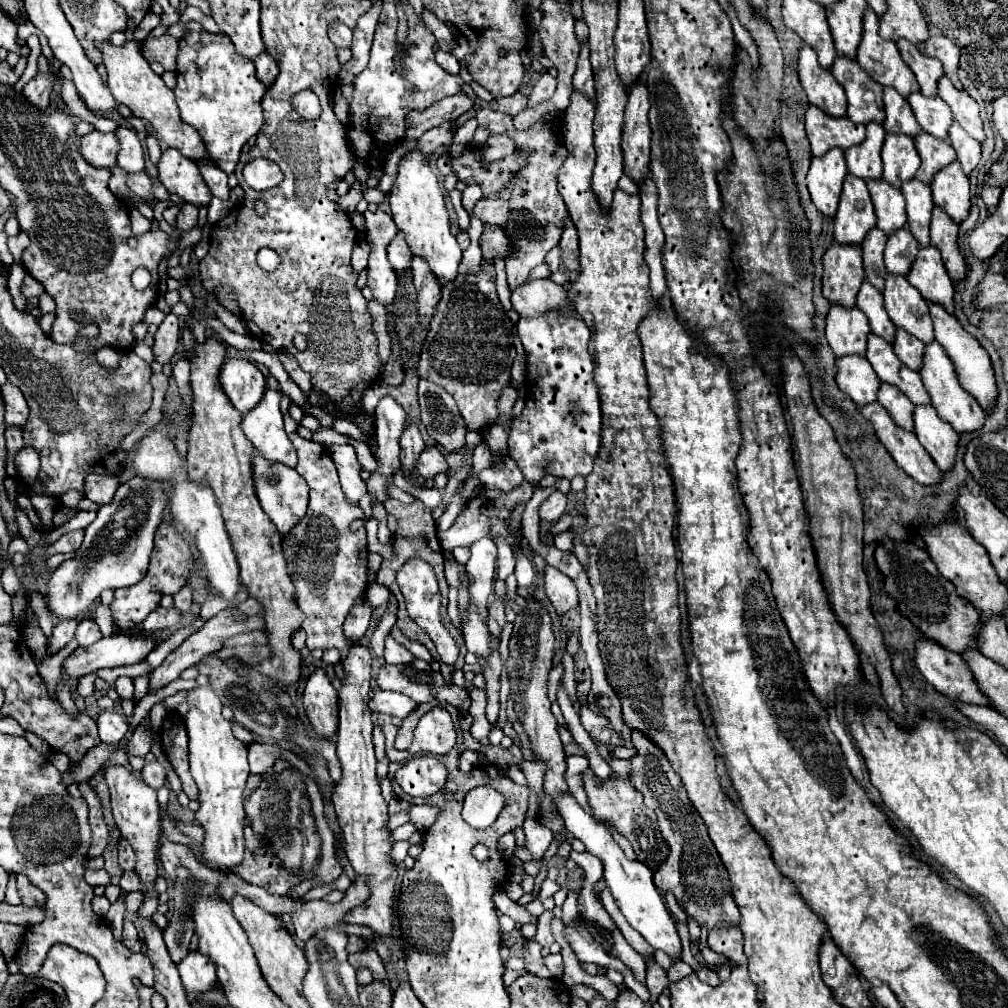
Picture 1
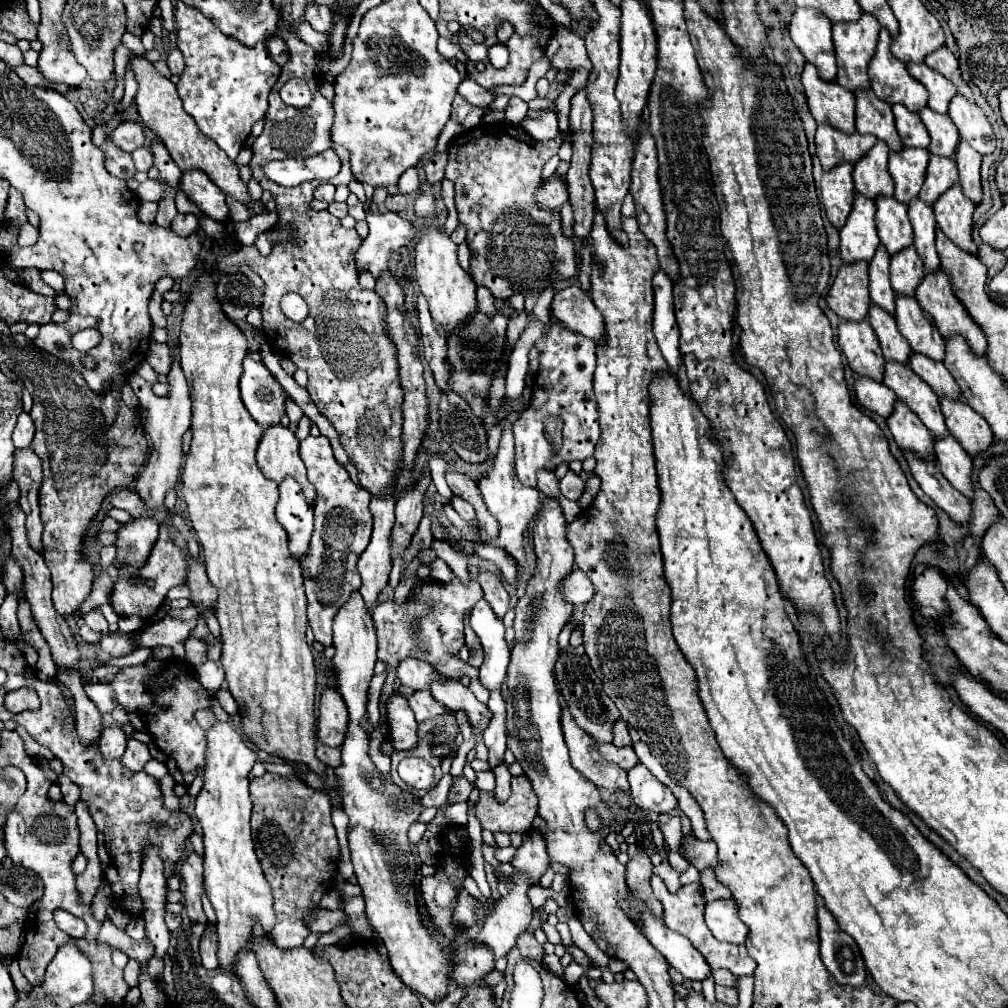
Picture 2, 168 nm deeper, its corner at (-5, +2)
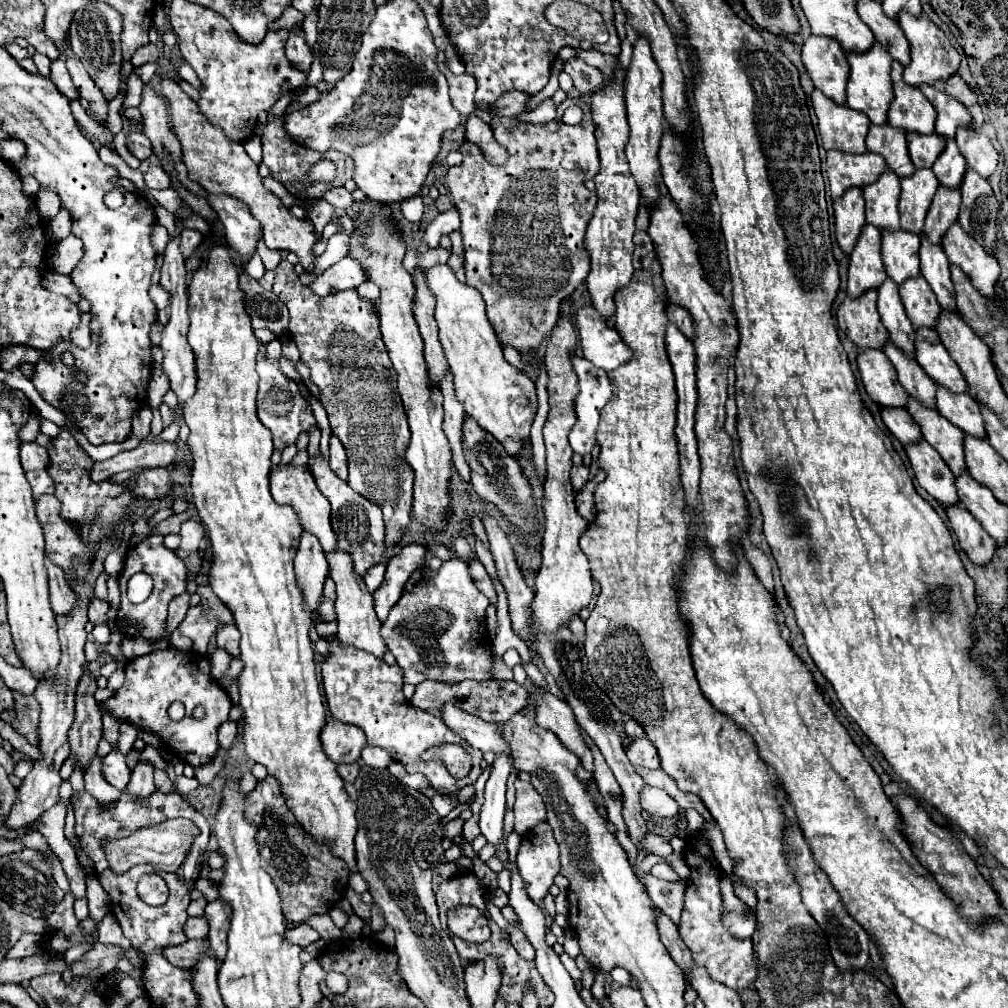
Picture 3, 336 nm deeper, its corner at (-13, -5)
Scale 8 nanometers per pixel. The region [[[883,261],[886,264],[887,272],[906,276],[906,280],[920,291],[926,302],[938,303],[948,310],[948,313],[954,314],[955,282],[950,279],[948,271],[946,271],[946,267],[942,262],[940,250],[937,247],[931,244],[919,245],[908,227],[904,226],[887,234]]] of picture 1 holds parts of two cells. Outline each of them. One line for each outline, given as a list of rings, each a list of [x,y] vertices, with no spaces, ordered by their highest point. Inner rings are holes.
[[[907,226],[887,234],[887,243],[883,253],[887,272],[895,275],[907,275],[913,260],[916,259],[919,247],[921,245],[918,244]]]
[[[931,244],[919,247],[916,259],[905,276],[926,302],[938,303],[948,313],[954,314],[955,282],[950,279],[937,247]]]

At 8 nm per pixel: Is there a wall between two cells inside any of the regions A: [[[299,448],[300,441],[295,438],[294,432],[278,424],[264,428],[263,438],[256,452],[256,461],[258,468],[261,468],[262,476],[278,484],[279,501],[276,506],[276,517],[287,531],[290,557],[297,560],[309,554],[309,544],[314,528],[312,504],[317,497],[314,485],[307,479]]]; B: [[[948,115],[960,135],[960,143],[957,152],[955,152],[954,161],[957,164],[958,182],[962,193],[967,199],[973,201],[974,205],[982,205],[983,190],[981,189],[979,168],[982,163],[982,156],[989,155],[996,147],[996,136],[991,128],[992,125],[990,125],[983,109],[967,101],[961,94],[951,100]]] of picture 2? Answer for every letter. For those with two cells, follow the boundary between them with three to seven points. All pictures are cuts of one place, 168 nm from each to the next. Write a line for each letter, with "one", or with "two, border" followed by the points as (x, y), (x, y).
A: two, border (278, 484), (283, 479), (291, 477), (299, 485), (301, 494), (311, 506)
B: two, border (960, 140), (964, 140), (981, 156)

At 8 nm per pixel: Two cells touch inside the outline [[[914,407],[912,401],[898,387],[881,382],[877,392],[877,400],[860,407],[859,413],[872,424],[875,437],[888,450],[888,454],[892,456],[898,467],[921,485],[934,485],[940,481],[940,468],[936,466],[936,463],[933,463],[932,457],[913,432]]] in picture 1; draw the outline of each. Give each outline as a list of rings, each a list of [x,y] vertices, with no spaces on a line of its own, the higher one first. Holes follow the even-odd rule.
[[[881,382],[877,392],[877,400],[890,413],[896,425],[906,429],[906,431],[913,432],[913,411],[915,406],[898,387]]]
[[[878,400],[863,405],[859,408],[859,413],[863,415],[864,419],[867,419],[872,424],[875,437],[884,445],[884,448],[888,450],[888,454],[892,456],[894,462],[898,464],[907,475],[910,475],[914,481],[921,485],[934,485],[940,481],[940,468],[933,463],[932,457],[928,451],[924,449],[924,446],[920,444],[914,432],[906,431],[906,429],[896,425],[894,419],[883,405],[880,405]]]

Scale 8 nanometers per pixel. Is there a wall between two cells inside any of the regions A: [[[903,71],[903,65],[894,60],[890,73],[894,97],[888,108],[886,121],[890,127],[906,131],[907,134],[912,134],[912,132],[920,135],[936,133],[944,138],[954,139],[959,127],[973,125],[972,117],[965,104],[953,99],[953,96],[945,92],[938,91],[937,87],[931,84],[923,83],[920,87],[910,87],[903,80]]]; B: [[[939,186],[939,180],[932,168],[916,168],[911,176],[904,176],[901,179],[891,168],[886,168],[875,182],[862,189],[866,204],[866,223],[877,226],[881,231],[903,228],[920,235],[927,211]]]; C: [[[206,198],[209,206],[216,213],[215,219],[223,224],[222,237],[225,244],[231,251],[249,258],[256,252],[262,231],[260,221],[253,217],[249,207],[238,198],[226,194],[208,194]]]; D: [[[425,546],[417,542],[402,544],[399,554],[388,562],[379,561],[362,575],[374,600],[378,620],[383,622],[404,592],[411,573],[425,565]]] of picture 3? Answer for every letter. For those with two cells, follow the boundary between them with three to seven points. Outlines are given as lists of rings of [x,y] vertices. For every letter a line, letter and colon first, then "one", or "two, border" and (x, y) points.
A: two, border (919, 87), (918, 89), (936, 112), (933, 121), (934, 132)
B: two, border (900, 179), (900, 194), (897, 205), (900, 227)
C: one
D: two, border (388, 562), (382, 582), (371, 594)

